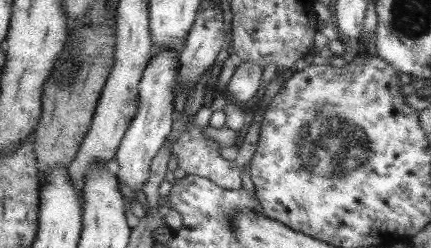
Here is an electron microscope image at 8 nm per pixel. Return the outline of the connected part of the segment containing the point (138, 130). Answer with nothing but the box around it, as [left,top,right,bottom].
[113,45,180,205]

